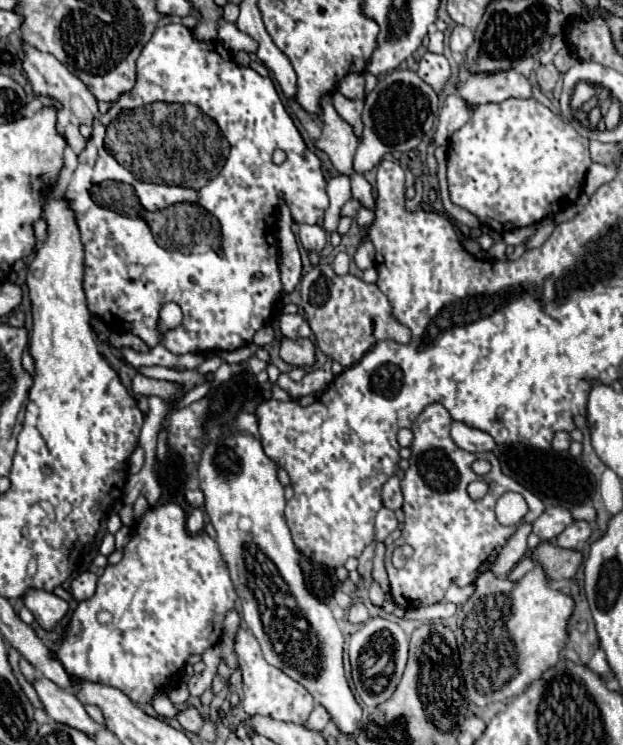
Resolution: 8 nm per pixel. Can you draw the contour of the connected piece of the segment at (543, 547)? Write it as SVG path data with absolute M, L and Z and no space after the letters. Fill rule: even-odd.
M541 542L529 556L541 564L549 582L573 578L583 560L581 552L559 550L555 544L549 542Z

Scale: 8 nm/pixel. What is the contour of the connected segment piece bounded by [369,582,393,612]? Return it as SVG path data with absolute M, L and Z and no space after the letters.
M371 582L371 586L369 586L369 598L371 598L371 602L375 606L381 606L385 612L391 612L393 610L393 606L383 600L383 590L381 590L381 586L377 582Z

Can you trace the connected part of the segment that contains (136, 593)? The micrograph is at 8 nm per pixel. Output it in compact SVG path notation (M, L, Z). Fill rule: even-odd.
M169 502L147 510L147 514L139 520L135 534L131 534L131 542L125 546L123 560L105 568L93 598L79 602L57 654L71 676L79 680L103 682L119 688L135 704L147 704L153 694L167 692L173 682L181 680L183 664L191 654L203 654L203 650L217 644L223 630L223 620L227 612L235 608L235 600L237 594L231 586L229 570L221 560L217 542L205 532L189 536L185 530L183 508ZM97 610L113 612L113 622L99 624L95 618Z

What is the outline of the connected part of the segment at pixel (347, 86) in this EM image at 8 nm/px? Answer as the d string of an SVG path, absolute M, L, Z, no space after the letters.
M349 74L347 78L343 78L343 82L339 84L339 92L347 98L361 98L363 96L363 74Z

